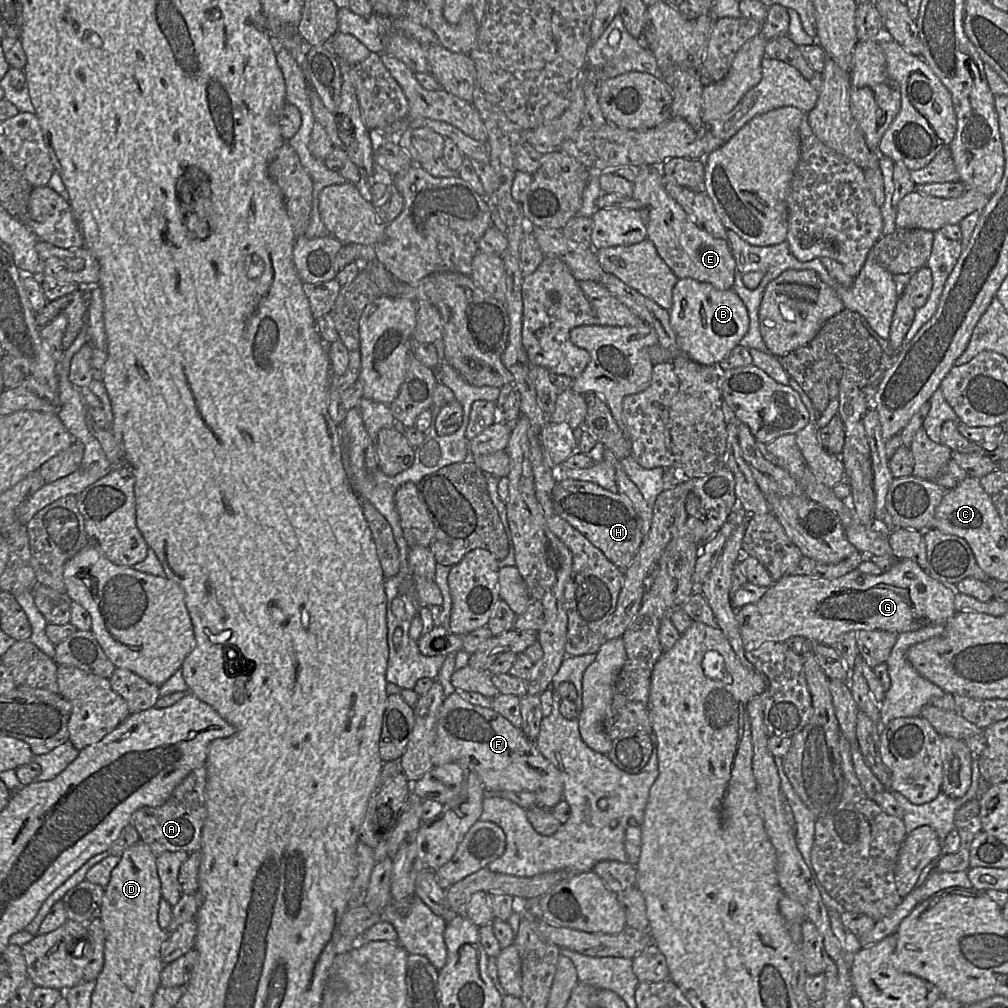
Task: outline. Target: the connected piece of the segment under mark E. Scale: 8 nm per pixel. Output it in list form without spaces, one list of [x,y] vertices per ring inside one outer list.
[[[646,165],[637,169],[637,178],[632,197],[642,203],[649,211],[647,239],[653,242],[660,257],[678,279],[691,278],[709,283],[719,290],[732,289],[737,270],[728,241],[712,236],[695,224],[684,209],[666,191],[664,187],[664,174],[660,166]]]

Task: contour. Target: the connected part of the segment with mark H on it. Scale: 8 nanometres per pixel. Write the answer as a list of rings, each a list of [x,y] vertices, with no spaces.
[[[558,479],[552,490],[556,513],[579,531],[620,570],[625,570],[634,558],[641,541],[641,521],[630,500],[589,481]]]

